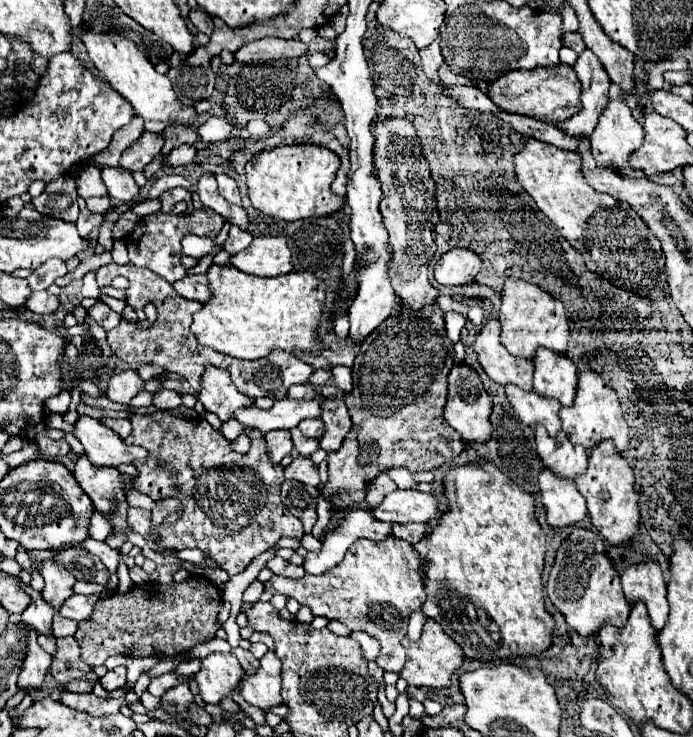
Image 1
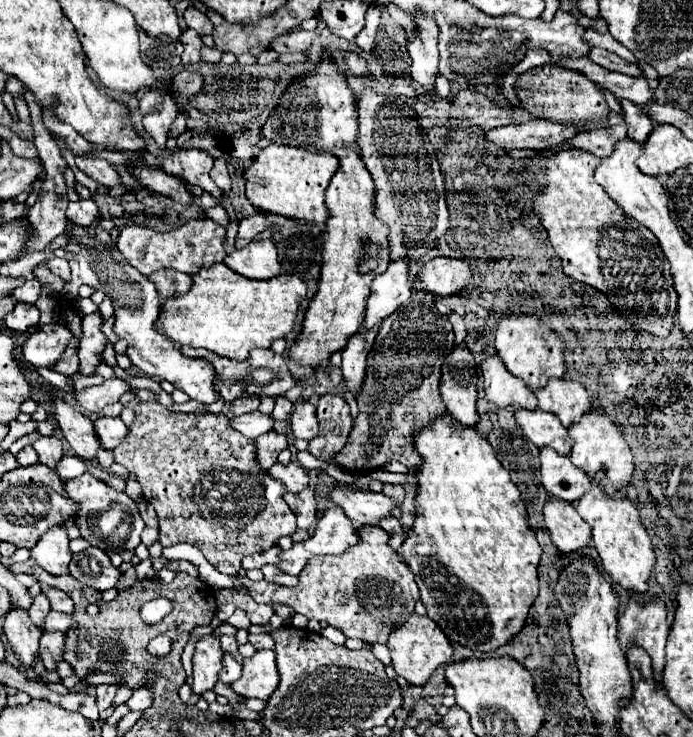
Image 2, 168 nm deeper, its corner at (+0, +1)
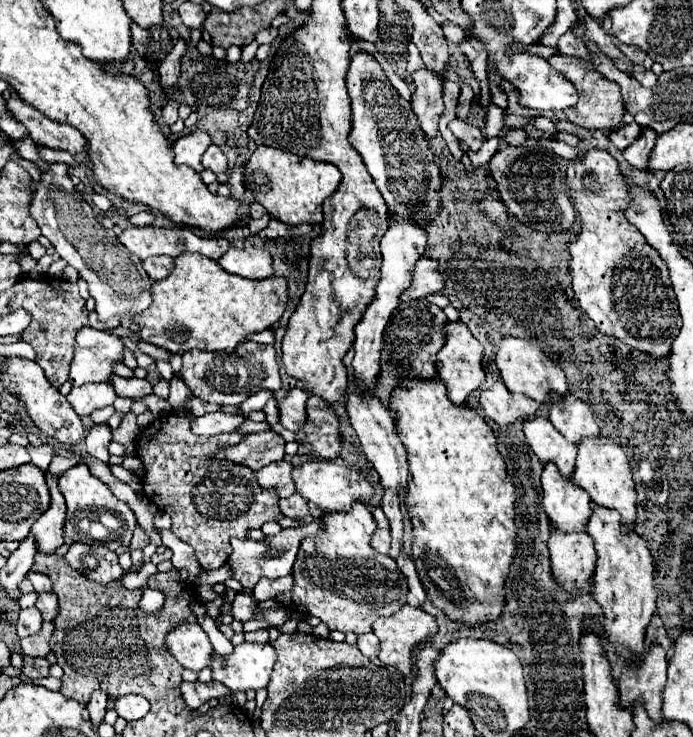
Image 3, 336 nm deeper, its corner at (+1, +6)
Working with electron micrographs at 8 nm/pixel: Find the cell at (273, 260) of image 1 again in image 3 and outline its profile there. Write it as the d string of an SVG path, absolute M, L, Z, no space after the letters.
M231 248L229 252L225 252L217 264L229 272L229 274L237 274L241 278L253 278L253 280L261 280L261 278L269 278L273 276L273 268L271 268L271 256L265 248Z

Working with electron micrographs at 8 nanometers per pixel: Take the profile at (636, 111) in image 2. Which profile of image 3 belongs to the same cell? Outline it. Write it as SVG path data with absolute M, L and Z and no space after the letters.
M645 128L643 134L639 136L639 140L635 140L633 146L629 146L627 150L623 150L623 156L625 160L637 168L637 170L649 170L647 168L647 162L649 162L649 152L653 150L653 144L655 144L655 138L657 134L651 130L651 128Z

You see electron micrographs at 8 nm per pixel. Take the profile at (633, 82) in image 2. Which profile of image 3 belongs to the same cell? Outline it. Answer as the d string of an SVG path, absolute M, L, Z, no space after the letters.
M567 30L567 32L559 38L557 46L559 46L559 52L561 52L563 56L575 56L575 58L585 58L585 60L589 60L589 52L587 52L583 40L577 40L577 36L573 36L571 30Z

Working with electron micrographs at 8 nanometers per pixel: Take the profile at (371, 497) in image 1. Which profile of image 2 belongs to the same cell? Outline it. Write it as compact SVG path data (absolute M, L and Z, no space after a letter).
M384 483L382 493L384 493L384 495L388 495L388 497L392 497L398 505L402 503L402 499L404 499L404 495L406 495L404 487L402 487L402 485L394 485L394 483Z

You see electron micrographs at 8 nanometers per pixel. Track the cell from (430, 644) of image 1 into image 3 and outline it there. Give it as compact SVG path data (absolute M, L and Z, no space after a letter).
M405 604L399 612L391 614L391 616L383 616L377 622L373 622L373 634L379 638L379 660L385 666L393 666L399 672L403 672L405 676L413 672L413 660L411 660L411 652L413 648L427 636L433 636L437 632L437 622L433 620L431 614L423 612L421 608L413 608L409 604Z

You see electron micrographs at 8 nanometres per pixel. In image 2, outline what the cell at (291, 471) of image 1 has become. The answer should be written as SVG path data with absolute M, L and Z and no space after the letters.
M292 461L292 463L288 463L288 465L276 463L276 465L272 465L272 467L268 469L268 473L270 473L274 479L282 481L290 493L304 491L304 489L310 485L308 473L306 473L304 467L302 467L300 463L296 463L296 461Z

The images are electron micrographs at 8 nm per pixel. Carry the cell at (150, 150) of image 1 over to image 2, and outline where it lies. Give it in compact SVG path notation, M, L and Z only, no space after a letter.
M166 95L164 97L164 103L158 107L156 113L152 115L146 115L142 119L142 125L146 129L146 133L156 141L156 145L162 149L166 145L166 139L168 139L168 129L172 125L172 121L176 119L178 111L176 111L176 103Z

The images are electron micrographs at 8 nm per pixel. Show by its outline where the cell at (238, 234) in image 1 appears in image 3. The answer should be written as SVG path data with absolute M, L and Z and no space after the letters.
M271 220L269 226L259 232L259 236L263 236L263 238L287 238L289 236L289 228L287 228L287 224Z

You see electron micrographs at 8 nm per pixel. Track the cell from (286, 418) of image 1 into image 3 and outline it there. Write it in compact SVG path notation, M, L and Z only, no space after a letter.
M211 412L211 414L195 418L191 430L193 430L193 434L199 434L199 436L215 436L221 432L233 432L243 422L245 422L245 418L241 418L241 416Z

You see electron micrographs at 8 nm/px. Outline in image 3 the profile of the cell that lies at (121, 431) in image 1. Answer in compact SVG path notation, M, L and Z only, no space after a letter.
M99 424L99 426L93 426L85 438L85 446L87 446L87 452L89 456L101 460L101 462L107 462L109 460L109 452L107 452L107 446L111 442L111 430L107 424Z

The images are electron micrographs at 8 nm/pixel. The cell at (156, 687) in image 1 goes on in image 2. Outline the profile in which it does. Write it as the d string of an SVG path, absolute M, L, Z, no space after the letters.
M138 687L138 689L134 689L134 695L128 699L126 705L130 707L130 711L144 711L152 705L152 699L154 699L154 695L152 695L150 687Z

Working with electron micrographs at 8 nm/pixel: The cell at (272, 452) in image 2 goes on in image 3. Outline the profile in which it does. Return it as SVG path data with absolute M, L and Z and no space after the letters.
M271 430L255 432L241 438L241 442L235 446L221 448L221 452L213 452L213 458L245 464L251 470L259 470L267 464L285 458L285 440Z

